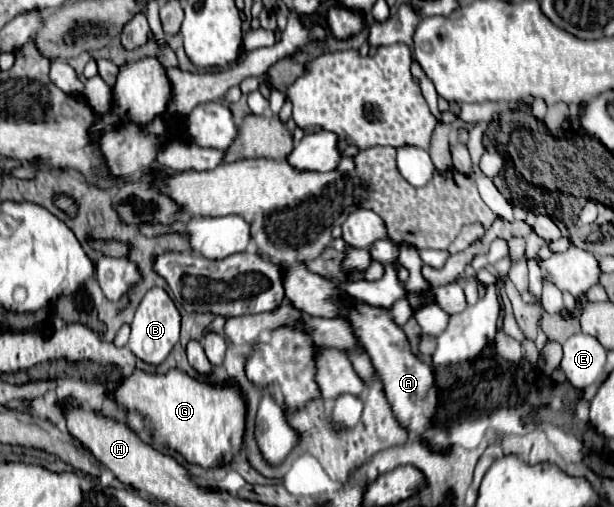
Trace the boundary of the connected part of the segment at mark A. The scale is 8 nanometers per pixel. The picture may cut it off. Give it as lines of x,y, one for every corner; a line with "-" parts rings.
281,265
281,275
283,275
283,287
285,287
285,297
303,313
307,315
317,315
317,317
341,317
349,321
357,341
363,345
367,355
373,361
373,367
381,375
385,383
385,395
393,407
393,413
397,415
399,423
409,427
415,433
423,433
435,415
437,407
437,393
435,393
435,379
433,379
433,369
425,363
421,363
409,349
407,337
401,331
401,327
393,321
393,315
389,309
373,307
367,303
351,301
351,297
339,289
333,281
311,273
305,265

